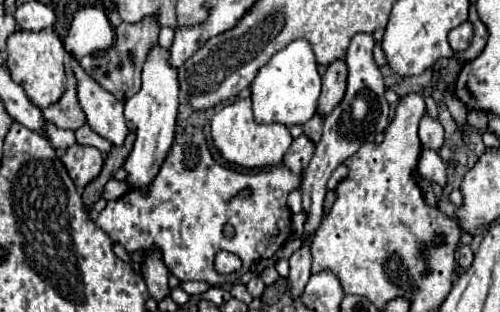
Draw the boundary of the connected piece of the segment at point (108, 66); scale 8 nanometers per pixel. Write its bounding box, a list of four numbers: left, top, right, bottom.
[81,19,161,101]

